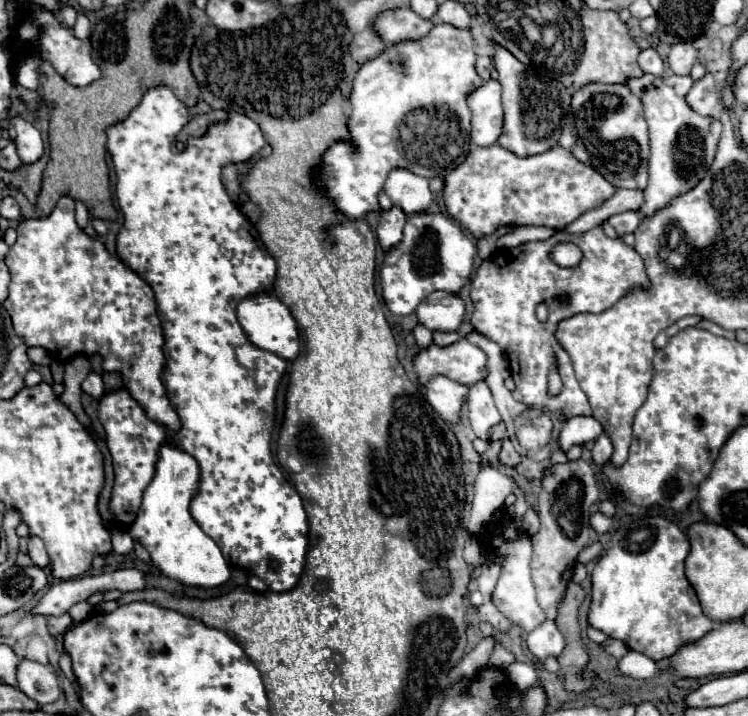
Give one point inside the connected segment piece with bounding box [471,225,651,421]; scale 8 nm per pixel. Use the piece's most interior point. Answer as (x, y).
(504, 296)

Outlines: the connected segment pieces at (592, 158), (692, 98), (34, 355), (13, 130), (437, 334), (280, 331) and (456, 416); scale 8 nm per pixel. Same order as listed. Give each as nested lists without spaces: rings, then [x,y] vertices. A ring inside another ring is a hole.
[[[591,83],[573,93],[571,111],[559,145],[573,153],[575,159],[599,171],[611,185],[621,189],[645,189],[647,187],[647,159],[649,137],[647,123],[643,119],[643,107],[625,85],[601,85]]]
[[[705,73],[699,81],[693,83],[693,87],[685,99],[687,99],[687,103],[691,103],[691,107],[695,111],[699,111],[699,115],[715,115],[717,105],[719,105],[715,77],[711,73]]]
[[[31,347],[27,351],[29,359],[35,363],[35,365],[49,365],[51,363],[51,357],[47,355],[47,351],[43,351],[43,347]]]
[[[23,117],[9,119],[9,135],[17,143],[17,153],[23,163],[33,163],[43,155],[43,141],[39,131]]]
[[[433,331],[433,341],[437,345],[451,345],[455,341],[459,341],[461,335],[457,331],[449,331],[449,333],[443,333],[443,331]]]
[[[263,291],[255,297],[245,297],[237,307],[237,319],[239,319],[239,325],[243,327],[247,339],[253,345],[257,345],[259,349],[271,351],[271,353],[275,353],[287,361],[297,357],[297,353],[299,353],[297,321],[293,319],[287,305],[281,299],[277,299],[271,291]]]
[[[439,375],[439,377],[431,379],[431,383],[425,385],[425,395],[427,395],[427,401],[431,403],[431,407],[447,423],[455,425],[461,421],[461,409],[463,409],[463,403],[467,401],[469,387]]]

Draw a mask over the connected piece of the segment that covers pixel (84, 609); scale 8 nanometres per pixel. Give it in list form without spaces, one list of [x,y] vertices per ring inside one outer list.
[[[79,601],[79,603],[75,603],[75,605],[69,609],[69,615],[71,615],[77,623],[83,621],[83,619],[87,619],[89,613],[91,613],[91,605],[89,605],[87,601]]]

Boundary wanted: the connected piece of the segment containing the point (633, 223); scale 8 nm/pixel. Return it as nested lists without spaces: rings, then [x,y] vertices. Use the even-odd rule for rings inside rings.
[[[625,211],[625,213],[611,215],[607,221],[619,235],[625,235],[625,233],[633,233],[639,227],[641,217],[637,211]]]

